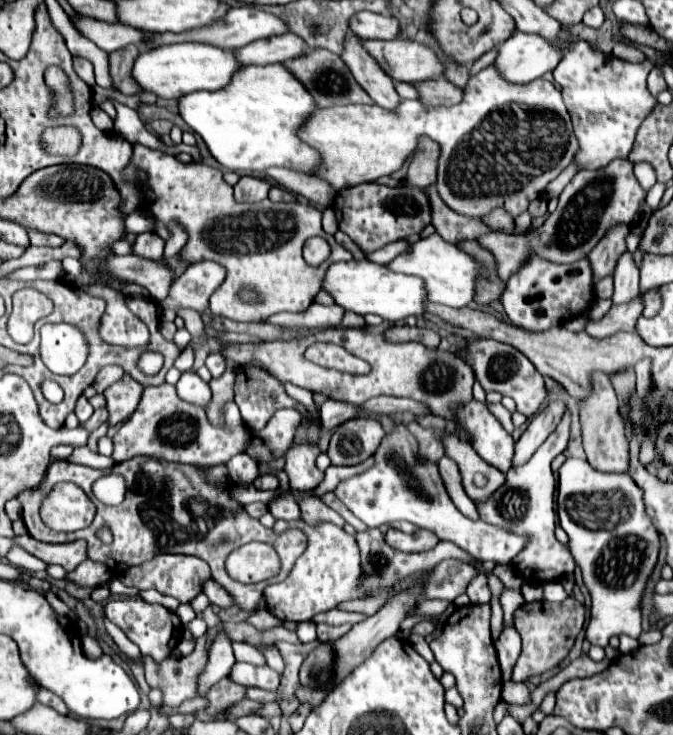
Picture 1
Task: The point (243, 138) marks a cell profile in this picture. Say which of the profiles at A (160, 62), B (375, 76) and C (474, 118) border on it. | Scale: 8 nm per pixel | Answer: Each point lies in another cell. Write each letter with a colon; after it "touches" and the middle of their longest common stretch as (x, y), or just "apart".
A: touches (209, 90)
B: apart
C: touches (308, 144)

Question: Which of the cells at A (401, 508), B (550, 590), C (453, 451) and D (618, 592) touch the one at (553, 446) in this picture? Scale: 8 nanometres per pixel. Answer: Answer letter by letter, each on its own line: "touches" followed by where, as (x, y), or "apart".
A: touches (511, 533)
B: touches (550, 581)
C: touches (492, 491)
D: touches (570, 554)

